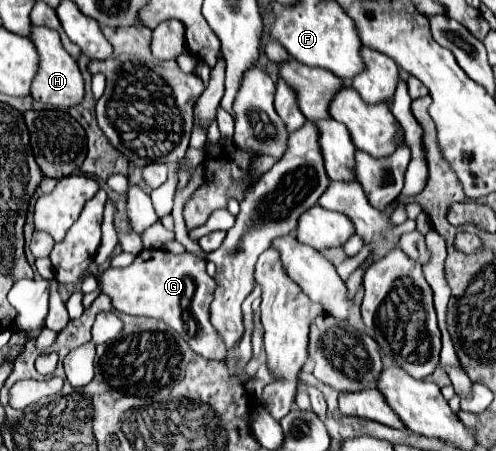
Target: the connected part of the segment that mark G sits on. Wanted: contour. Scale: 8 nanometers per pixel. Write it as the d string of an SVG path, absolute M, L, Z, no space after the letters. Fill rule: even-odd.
M141 250L135 262L127 268L107 268L101 276L101 290L123 314L153 316L177 330L193 352L223 360L225 346L209 322L209 304L213 300L215 280L205 272L205 260L191 254L171 254L165 250Z

